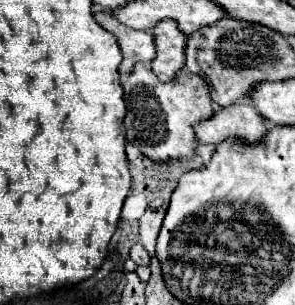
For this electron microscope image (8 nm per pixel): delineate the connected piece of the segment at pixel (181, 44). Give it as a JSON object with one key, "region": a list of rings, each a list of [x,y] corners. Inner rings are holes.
{"region":[[[163,19],[155,25],[153,39],[157,55],[151,61],[151,69],[161,81],[169,81],[185,63],[185,35],[177,31],[173,21]]]}

